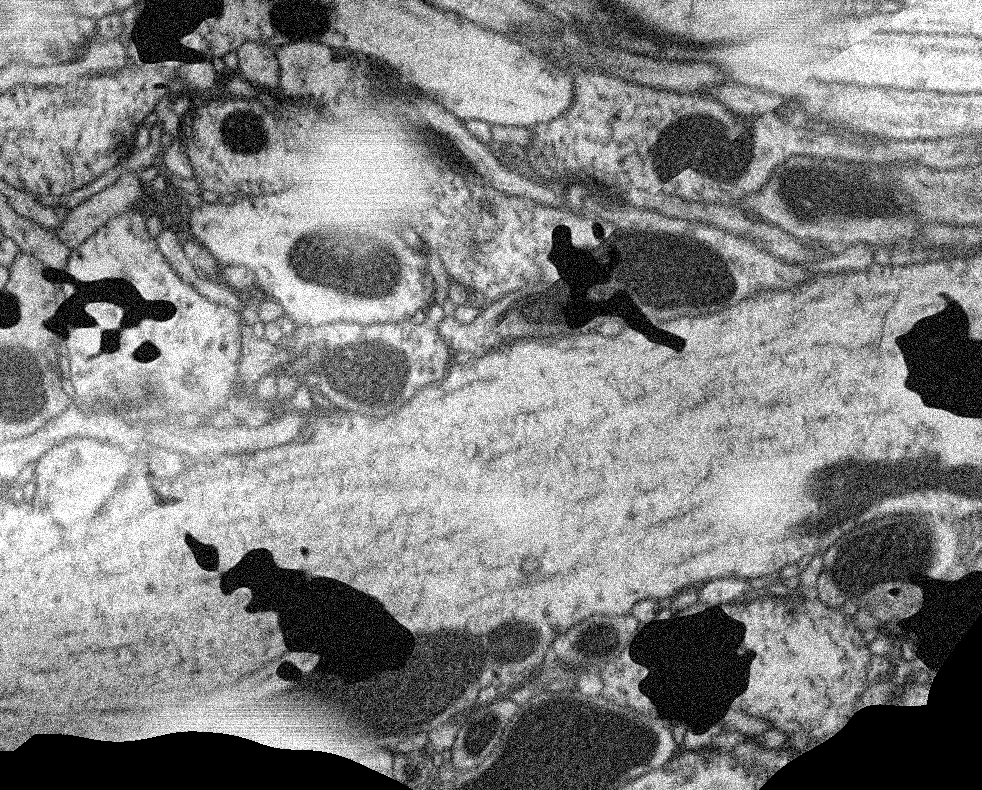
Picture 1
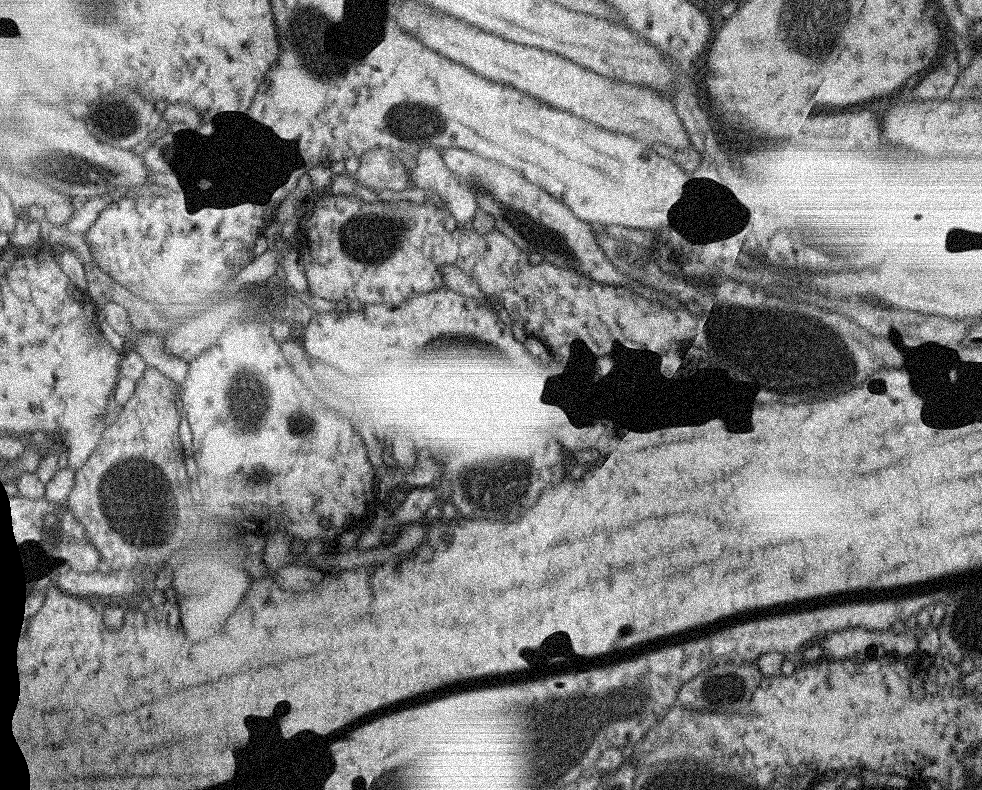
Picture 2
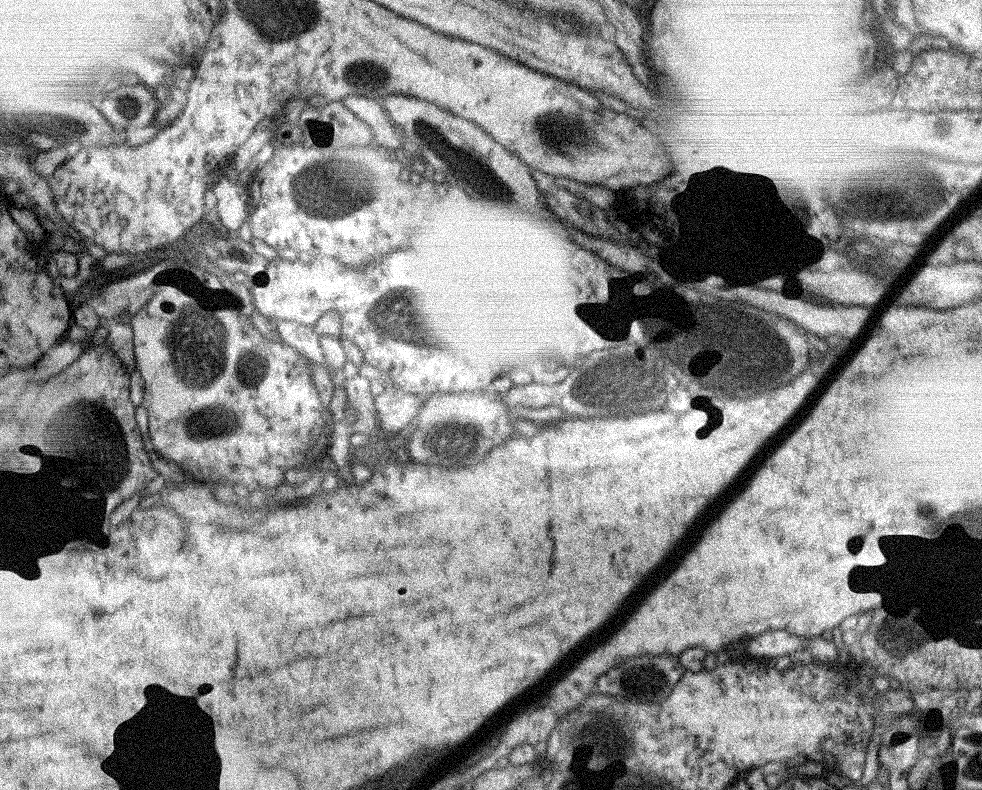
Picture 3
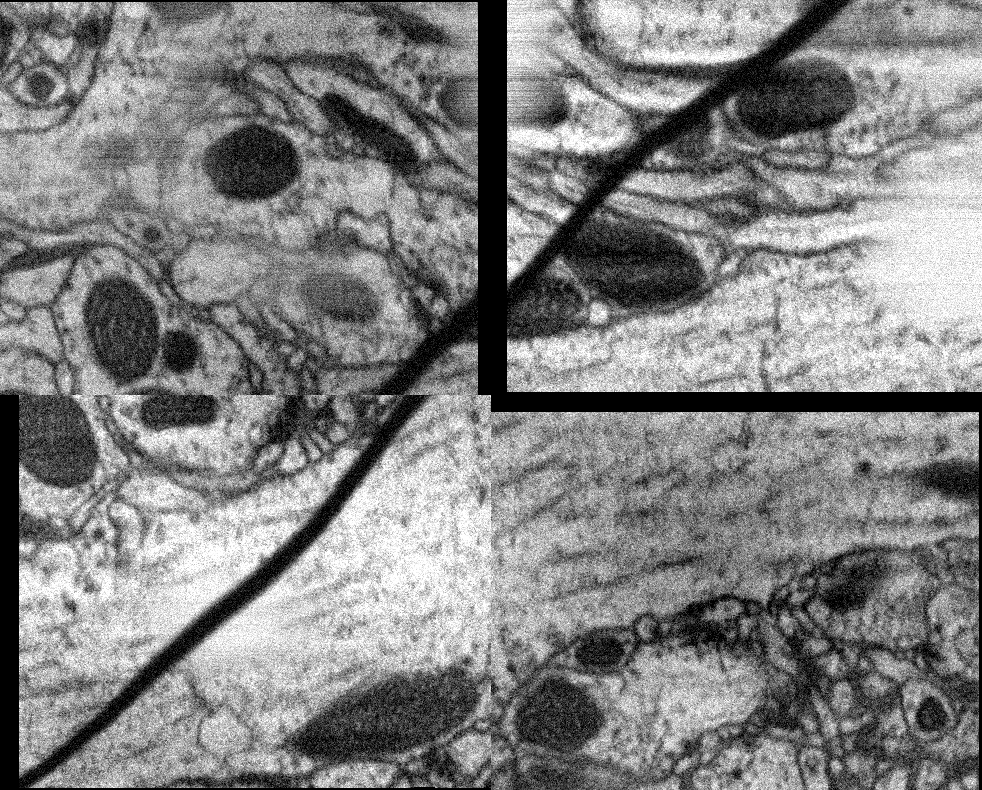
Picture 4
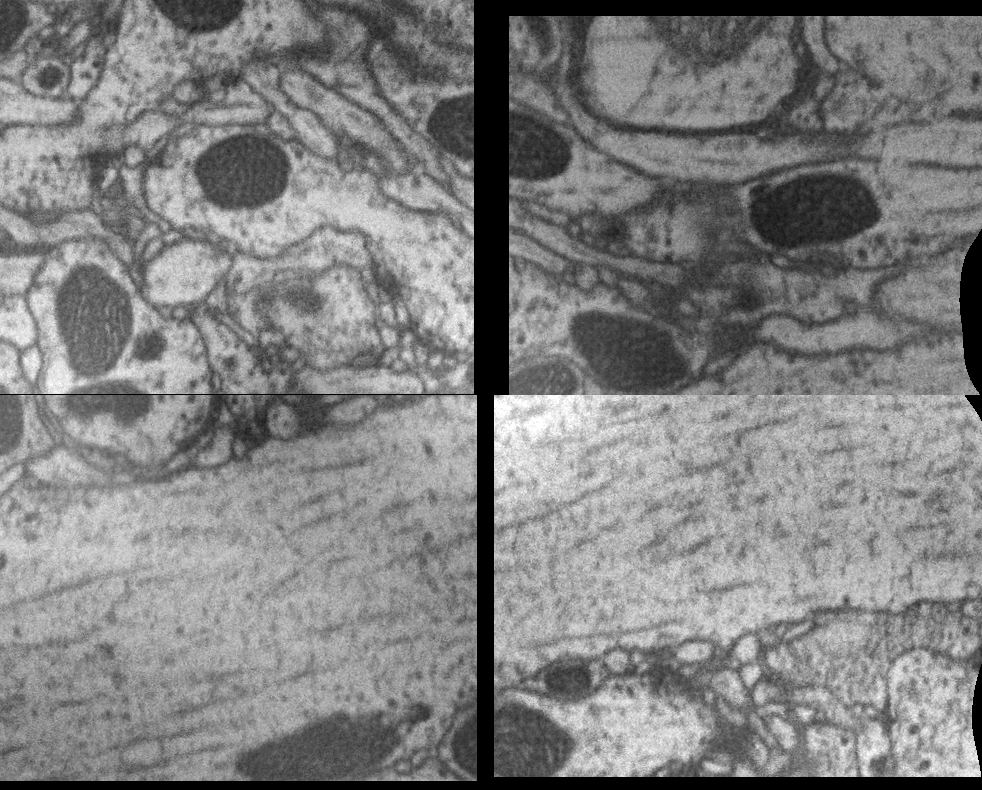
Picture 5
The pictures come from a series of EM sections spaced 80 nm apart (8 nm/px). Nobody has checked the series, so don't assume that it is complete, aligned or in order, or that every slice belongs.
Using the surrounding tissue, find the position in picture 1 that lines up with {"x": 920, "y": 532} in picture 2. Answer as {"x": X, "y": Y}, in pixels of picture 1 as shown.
{"x": 787, "y": 437}

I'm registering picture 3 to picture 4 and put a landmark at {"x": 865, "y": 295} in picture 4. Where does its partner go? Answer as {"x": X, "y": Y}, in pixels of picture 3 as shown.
{"x": 913, "y": 357}

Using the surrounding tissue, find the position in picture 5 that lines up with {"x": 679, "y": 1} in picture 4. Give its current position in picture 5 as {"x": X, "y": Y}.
{"x": 684, "y": 65}

